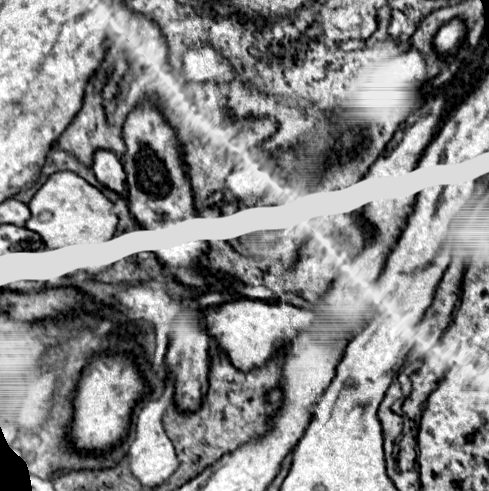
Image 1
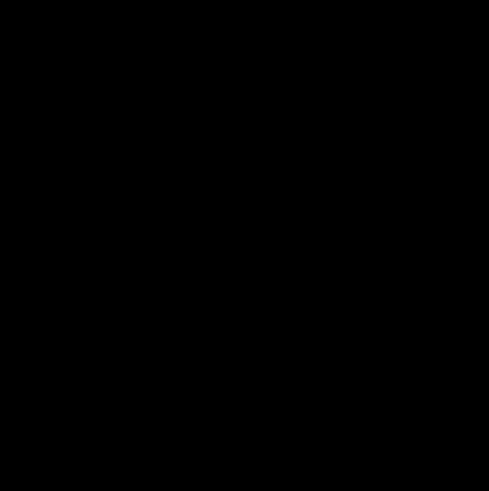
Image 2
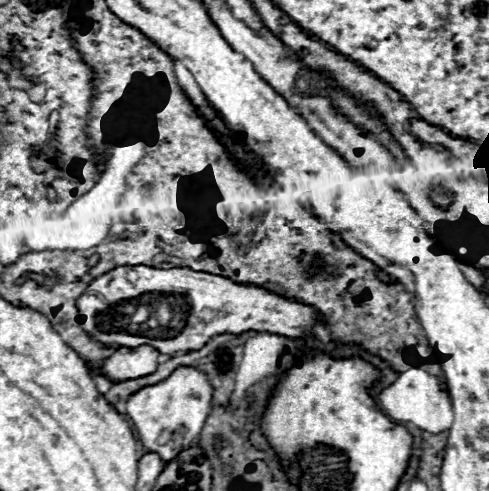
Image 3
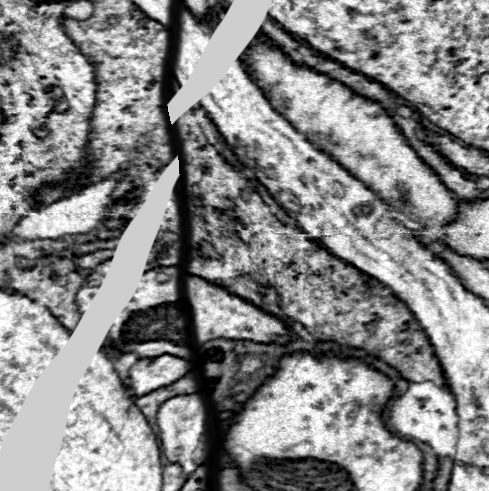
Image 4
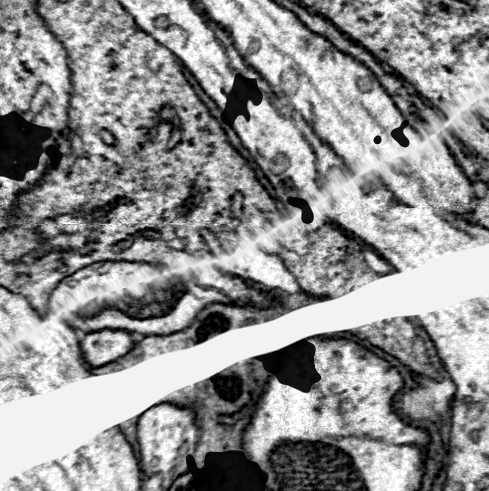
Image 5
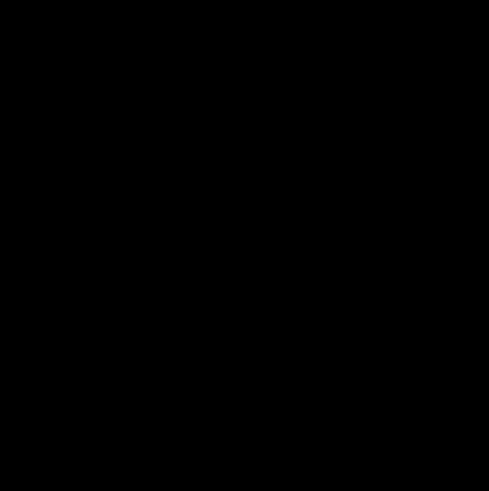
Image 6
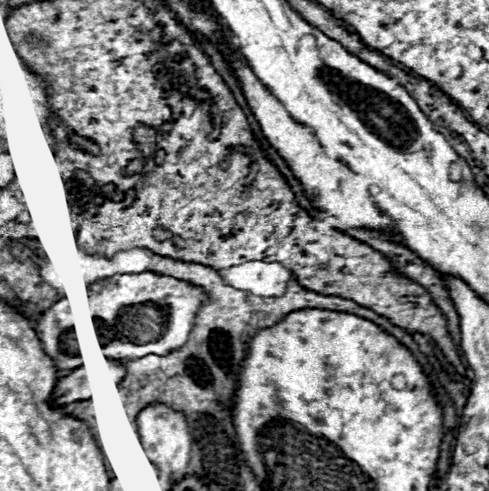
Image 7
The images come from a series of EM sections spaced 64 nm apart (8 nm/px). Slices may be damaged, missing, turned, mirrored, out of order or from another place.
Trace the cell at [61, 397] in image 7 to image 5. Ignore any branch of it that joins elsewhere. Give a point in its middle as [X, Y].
[99, 348]

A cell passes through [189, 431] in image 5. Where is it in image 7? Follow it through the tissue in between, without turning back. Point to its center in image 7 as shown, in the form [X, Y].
[166, 441]

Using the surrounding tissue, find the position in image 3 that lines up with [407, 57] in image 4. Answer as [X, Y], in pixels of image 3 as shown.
[392, 41]

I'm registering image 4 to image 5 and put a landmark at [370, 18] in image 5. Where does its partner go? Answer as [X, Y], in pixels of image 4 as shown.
[389, 54]

